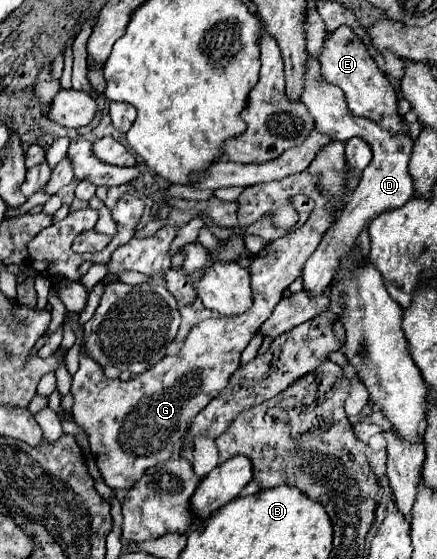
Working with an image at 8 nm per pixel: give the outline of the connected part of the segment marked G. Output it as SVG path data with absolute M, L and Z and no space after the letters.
M297 173L281 181L245 187L239 197L237 215L241 229L247 229L269 211L289 211L287 199L297 193L303 193L315 201L315 209L301 227L287 231L285 236L275 241L269 241L259 253L249 257L253 289L253 305L249 311L201 321L191 329L177 355L163 357L151 369L129 381L107 379L95 361L83 353L79 355L79 371L73 375L71 385L71 395L75 401L73 419L87 433L91 455L111 489L129 489L147 473L149 467L171 459L171 453L179 447L183 433L187 431L187 421L191 421L227 385L231 373L235 373L239 367L241 351L271 315L289 283L301 275L305 261L317 249L323 233L335 223L335 213L327 199L319 195L313 179L315 177L307 173Z

